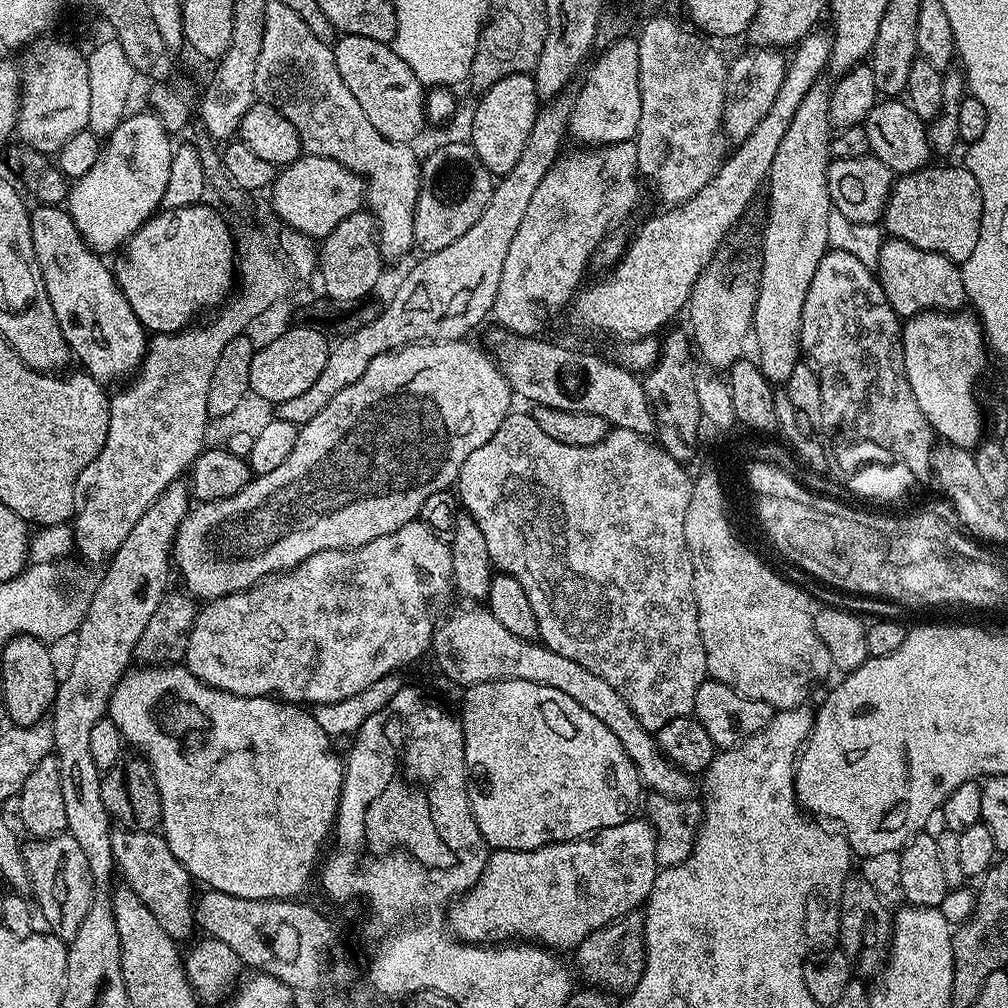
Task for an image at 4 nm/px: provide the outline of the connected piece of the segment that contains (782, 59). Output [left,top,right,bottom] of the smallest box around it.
[723,46,786,142]

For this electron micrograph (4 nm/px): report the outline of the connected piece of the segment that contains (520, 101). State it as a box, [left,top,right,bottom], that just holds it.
[470,72,542,177]

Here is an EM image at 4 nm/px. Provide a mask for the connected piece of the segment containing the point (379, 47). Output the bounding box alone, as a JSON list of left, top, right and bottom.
[332,34,426,144]

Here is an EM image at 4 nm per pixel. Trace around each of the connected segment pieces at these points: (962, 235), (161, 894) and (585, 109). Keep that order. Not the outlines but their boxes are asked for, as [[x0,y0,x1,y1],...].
[[882,164,982,262],[112,830,196,942],[568,39,642,146]]

